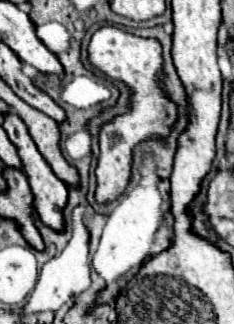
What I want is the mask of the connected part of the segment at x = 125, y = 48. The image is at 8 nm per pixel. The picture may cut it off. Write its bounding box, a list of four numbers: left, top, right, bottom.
[88,26,176,202]

